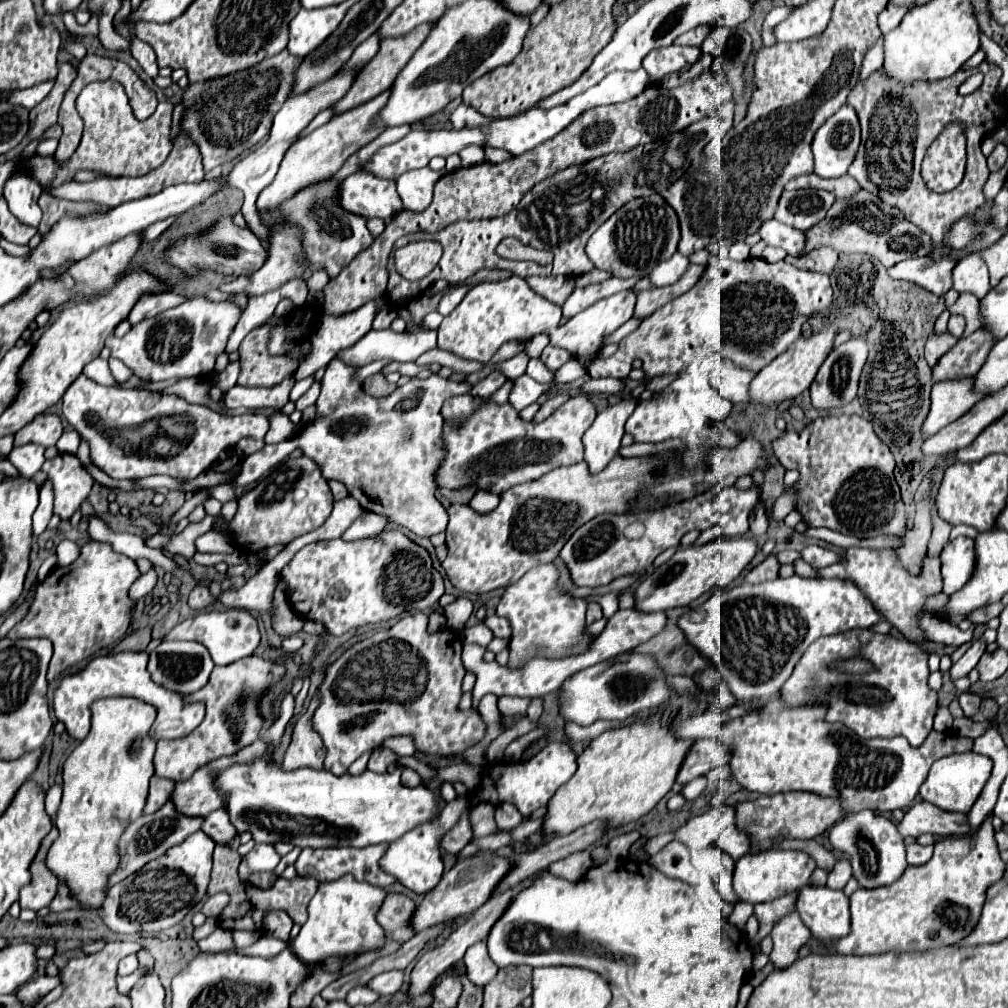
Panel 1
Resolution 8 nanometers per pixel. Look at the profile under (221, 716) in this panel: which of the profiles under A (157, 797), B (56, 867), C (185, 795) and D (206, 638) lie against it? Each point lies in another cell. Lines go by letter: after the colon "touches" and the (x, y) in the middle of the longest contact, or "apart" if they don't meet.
A: touches (165, 776)
B: touches (153, 758)
C: touches (217, 758)
D: touches (235, 660)

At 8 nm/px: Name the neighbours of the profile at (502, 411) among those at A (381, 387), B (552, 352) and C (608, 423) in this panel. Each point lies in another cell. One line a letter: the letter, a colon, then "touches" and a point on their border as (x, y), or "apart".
A: apart
B: apart
C: touches (583, 435)

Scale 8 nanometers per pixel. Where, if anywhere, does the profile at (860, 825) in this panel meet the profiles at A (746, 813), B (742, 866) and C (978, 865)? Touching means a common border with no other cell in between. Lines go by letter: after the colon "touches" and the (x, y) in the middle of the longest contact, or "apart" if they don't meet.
A: touches (837, 821)
B: apart
C: touches (885, 884)

